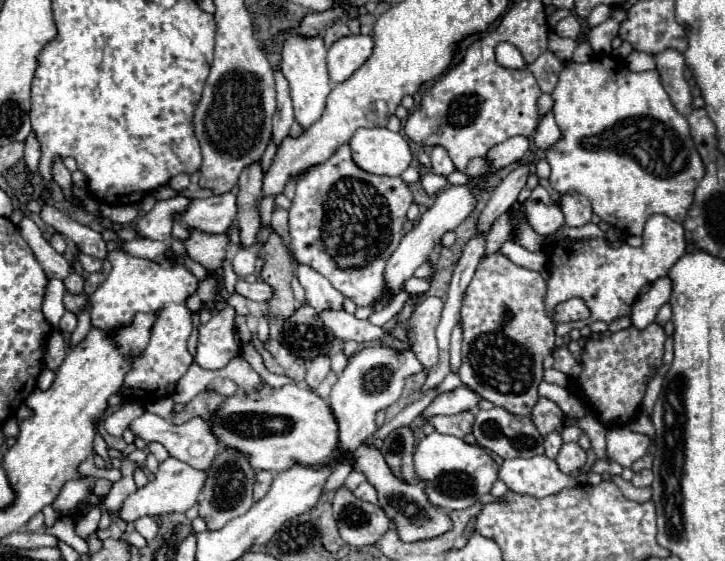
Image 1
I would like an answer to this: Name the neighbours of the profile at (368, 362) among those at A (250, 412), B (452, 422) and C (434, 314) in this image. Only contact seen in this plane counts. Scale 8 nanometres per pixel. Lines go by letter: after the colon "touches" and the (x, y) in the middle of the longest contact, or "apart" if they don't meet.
A: touches (335, 422)
B: apart
C: touches (416, 358)

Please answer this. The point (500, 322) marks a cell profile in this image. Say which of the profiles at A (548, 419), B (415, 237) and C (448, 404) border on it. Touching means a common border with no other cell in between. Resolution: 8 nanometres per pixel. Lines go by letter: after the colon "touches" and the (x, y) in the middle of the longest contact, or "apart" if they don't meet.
A: touches (534, 406)
B: apart
C: touches (473, 390)

